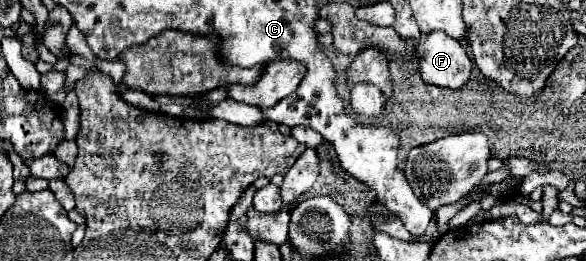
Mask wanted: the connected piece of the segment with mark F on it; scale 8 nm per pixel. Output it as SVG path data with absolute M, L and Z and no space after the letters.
M430 32L426 40L418 42L418 62L420 62L420 76L426 84L444 86L444 88L462 88L472 72L472 60L468 58L466 50L460 46L458 40L446 36L444 32Z

